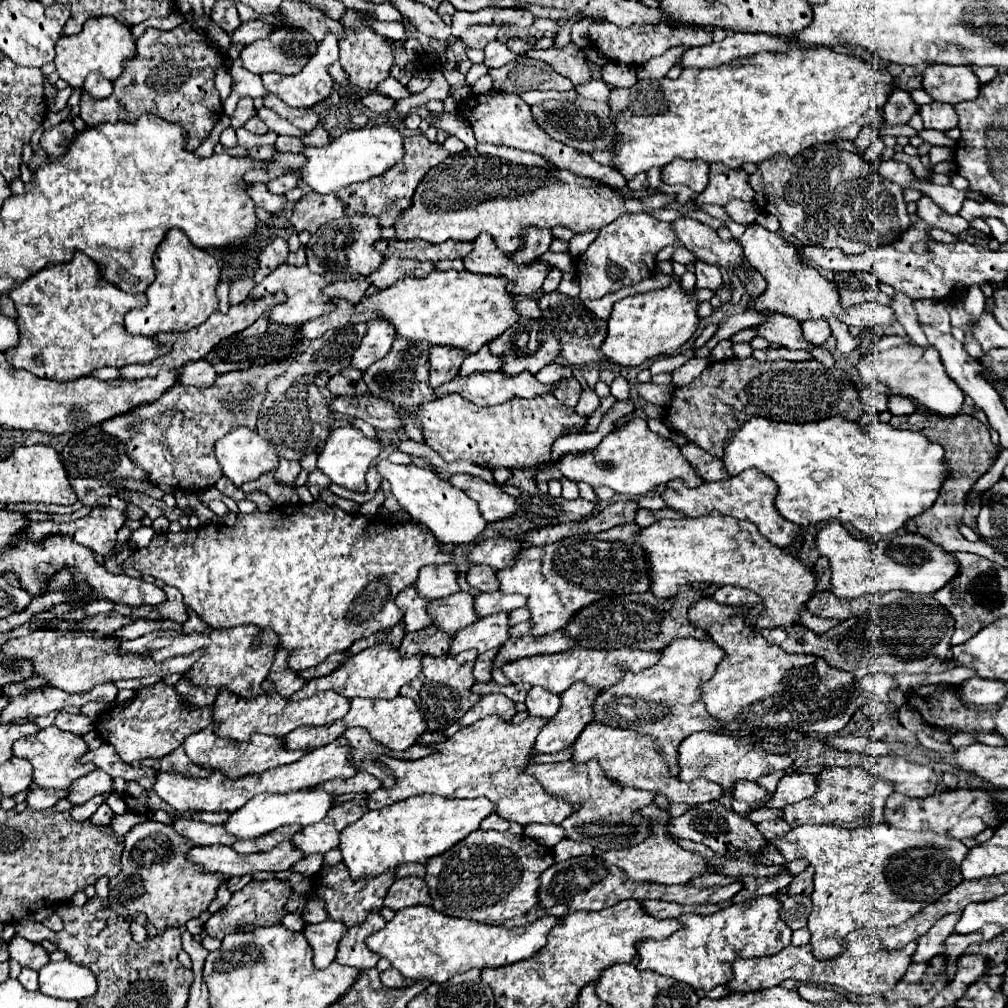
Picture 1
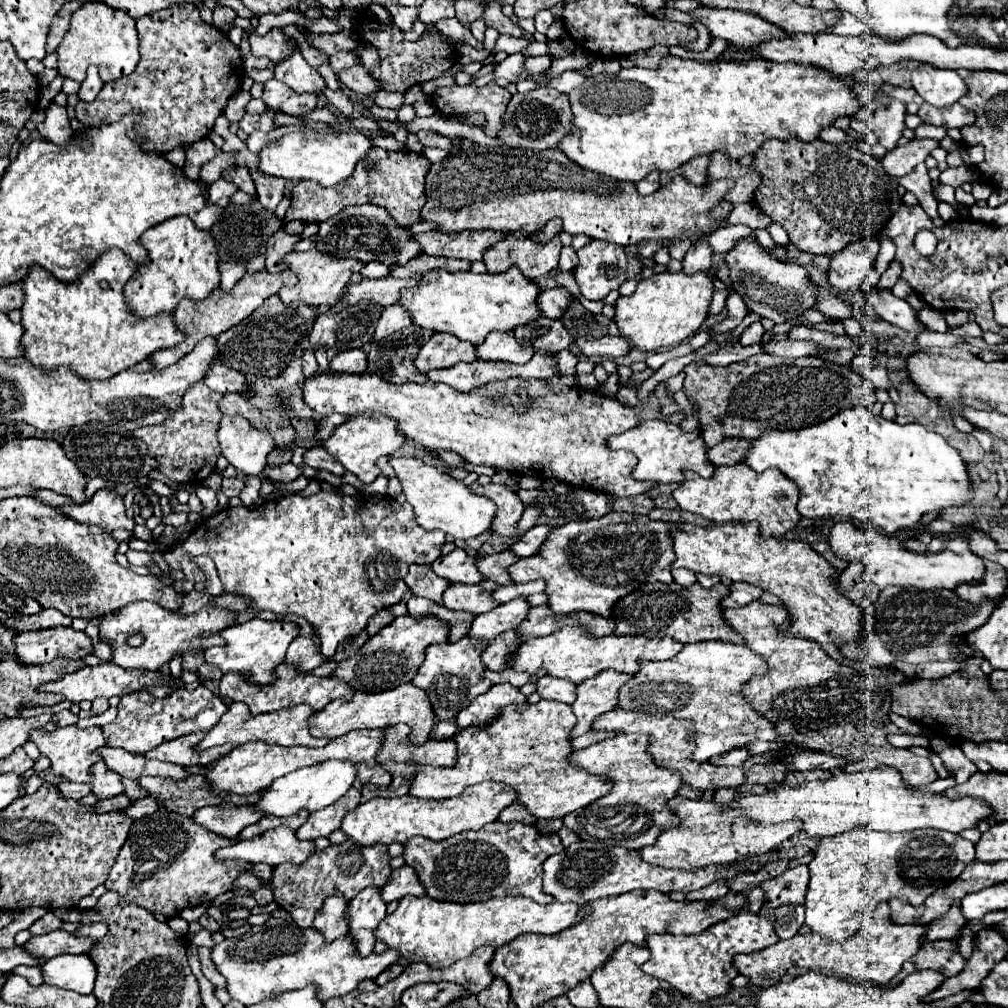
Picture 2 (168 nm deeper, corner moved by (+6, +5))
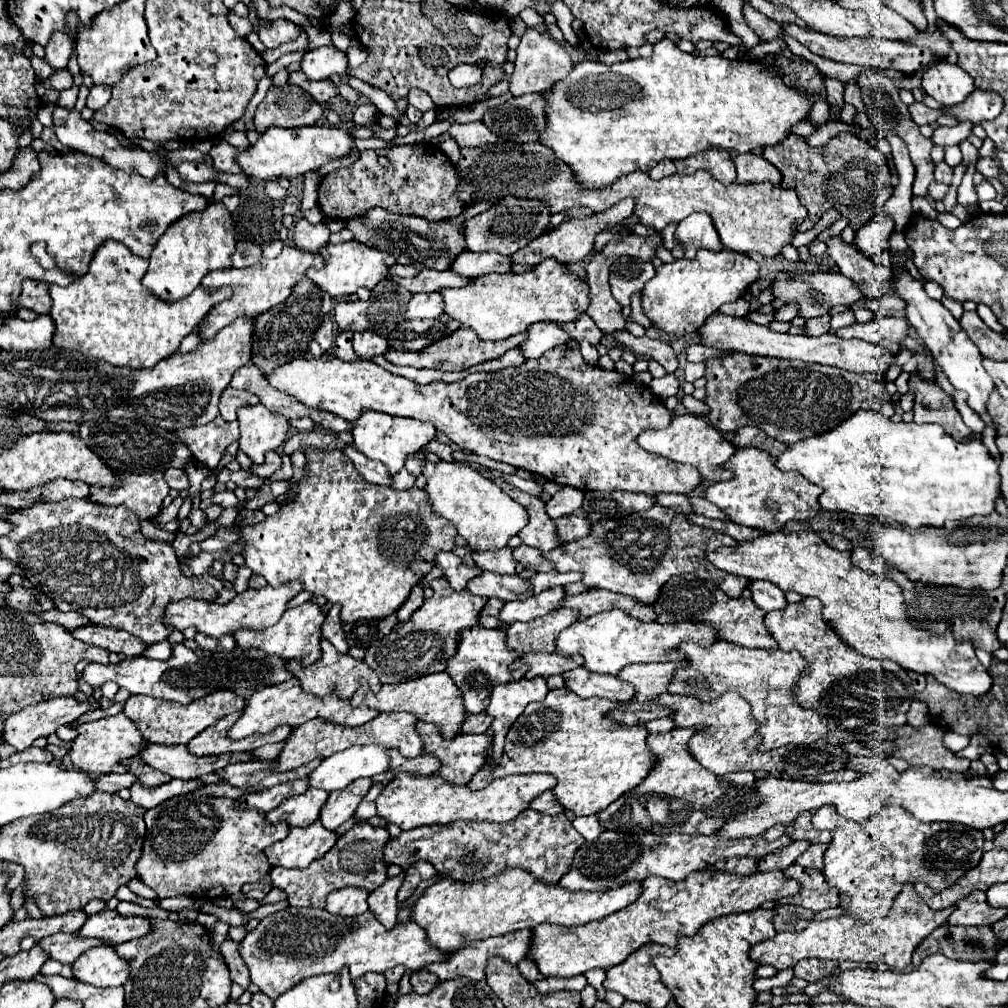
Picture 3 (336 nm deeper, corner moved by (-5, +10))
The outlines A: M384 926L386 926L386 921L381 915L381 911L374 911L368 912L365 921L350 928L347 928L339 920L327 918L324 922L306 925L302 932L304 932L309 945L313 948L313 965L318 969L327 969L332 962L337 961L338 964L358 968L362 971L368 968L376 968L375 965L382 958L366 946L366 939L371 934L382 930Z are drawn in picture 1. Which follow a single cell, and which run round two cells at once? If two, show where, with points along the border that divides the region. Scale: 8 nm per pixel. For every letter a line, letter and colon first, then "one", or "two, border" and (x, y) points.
A: two, border (348, 928), (338, 941), (335, 960)

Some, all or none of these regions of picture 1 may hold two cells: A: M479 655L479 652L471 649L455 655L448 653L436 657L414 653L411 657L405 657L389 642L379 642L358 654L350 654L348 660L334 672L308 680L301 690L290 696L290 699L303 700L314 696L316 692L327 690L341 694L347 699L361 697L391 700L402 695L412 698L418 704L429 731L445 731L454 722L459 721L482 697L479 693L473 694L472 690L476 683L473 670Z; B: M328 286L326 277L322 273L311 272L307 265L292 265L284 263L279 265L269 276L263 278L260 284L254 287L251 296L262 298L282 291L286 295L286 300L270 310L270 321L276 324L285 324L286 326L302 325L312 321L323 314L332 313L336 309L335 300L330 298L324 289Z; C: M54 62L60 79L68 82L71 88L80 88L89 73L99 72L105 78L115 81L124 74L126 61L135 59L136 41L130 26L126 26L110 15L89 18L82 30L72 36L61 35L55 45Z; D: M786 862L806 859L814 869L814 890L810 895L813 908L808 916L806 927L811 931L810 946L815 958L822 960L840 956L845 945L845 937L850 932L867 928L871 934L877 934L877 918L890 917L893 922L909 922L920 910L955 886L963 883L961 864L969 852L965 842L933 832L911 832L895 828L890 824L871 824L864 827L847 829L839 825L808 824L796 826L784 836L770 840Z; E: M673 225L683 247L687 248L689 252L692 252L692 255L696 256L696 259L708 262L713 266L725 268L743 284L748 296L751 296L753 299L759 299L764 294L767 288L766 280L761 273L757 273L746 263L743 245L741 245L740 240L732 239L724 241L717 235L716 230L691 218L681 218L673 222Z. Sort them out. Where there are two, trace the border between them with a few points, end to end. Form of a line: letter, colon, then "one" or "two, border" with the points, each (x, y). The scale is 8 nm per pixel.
A: two, border (424, 655), (421, 659), (421, 671), (400, 688), (400, 694)
B: one
C: one
D: one
E: one

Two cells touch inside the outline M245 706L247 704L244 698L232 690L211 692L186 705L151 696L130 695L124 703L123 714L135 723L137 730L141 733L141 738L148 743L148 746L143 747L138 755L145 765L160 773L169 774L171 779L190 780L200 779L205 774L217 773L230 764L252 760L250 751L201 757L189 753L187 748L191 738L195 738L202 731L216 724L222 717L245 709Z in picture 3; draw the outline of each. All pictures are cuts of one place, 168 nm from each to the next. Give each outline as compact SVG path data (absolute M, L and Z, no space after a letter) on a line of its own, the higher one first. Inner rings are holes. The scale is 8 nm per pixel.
M232 690L211 692L211 694L186 705L151 696L130 695L124 703L123 714L135 723L145 743L187 745L191 738L195 738L202 731L216 724L222 717L245 709L245 706L247 704L244 698Z
M152 743L143 747L138 756L145 765L160 773L169 774L171 779L180 780L200 779L201 776L217 773L230 764L252 760L250 751L201 757L189 753L187 745Z

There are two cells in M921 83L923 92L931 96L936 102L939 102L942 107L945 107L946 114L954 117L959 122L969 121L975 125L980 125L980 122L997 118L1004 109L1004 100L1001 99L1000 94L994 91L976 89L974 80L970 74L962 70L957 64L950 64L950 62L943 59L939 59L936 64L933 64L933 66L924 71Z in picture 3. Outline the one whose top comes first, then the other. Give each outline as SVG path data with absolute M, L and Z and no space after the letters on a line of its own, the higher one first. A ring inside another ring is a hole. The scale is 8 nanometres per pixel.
M939 59L936 64L924 71L921 88L928 96L947 110L964 102L969 94L976 89L970 74L957 64Z
M974 89L964 102L951 106L946 114L959 122L969 121L980 125L980 122L997 118L1004 109L1004 100L994 91Z

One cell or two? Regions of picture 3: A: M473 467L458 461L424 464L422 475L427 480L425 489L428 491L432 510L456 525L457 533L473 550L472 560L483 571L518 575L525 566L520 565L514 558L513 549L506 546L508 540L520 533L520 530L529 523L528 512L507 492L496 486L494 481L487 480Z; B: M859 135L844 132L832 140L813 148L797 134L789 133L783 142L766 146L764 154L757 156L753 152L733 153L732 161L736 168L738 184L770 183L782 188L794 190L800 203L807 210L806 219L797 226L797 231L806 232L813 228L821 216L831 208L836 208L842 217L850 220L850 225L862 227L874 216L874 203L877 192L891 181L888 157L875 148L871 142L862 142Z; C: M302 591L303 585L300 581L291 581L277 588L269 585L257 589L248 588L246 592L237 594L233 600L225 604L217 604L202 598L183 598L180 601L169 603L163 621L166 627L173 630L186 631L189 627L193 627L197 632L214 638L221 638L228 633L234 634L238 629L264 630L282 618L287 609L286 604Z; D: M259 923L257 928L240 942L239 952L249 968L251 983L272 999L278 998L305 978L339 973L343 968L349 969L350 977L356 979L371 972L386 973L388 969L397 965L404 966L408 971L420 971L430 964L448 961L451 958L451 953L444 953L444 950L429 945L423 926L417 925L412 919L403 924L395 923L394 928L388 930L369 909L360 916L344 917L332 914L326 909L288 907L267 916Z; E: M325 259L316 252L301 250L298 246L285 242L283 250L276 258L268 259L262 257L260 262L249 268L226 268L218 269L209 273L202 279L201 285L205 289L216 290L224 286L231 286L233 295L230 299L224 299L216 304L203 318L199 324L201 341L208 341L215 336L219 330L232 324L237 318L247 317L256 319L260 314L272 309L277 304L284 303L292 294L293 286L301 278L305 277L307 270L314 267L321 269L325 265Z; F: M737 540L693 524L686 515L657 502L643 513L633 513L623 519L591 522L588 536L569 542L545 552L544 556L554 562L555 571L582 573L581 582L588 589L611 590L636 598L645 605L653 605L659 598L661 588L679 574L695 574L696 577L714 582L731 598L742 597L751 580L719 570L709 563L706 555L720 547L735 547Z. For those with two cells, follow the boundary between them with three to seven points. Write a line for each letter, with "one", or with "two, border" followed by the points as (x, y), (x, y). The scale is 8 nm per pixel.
A: two, border (505, 547), (486, 551), (473, 551)
B: two, border (761, 156), (769, 161), (781, 175), (779, 184)
C: one
D: one
E: one
F: one

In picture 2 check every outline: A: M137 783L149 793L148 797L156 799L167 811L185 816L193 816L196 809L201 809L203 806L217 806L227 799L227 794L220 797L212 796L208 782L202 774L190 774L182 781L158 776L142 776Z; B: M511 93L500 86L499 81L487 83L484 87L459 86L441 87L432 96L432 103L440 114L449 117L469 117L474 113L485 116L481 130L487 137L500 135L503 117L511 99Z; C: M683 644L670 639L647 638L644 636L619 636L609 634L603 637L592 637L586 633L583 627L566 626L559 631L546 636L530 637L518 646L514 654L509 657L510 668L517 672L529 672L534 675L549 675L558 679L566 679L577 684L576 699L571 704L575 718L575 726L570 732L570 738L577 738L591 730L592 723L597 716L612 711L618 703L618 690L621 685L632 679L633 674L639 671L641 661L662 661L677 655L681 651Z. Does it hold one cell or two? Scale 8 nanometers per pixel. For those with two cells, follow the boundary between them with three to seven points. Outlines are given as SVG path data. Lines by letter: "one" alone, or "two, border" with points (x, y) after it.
A: one
B: one
C: two, border (631, 676), (628, 673), (612, 669), (601, 670), (592, 677), (585, 678), (577, 684)

